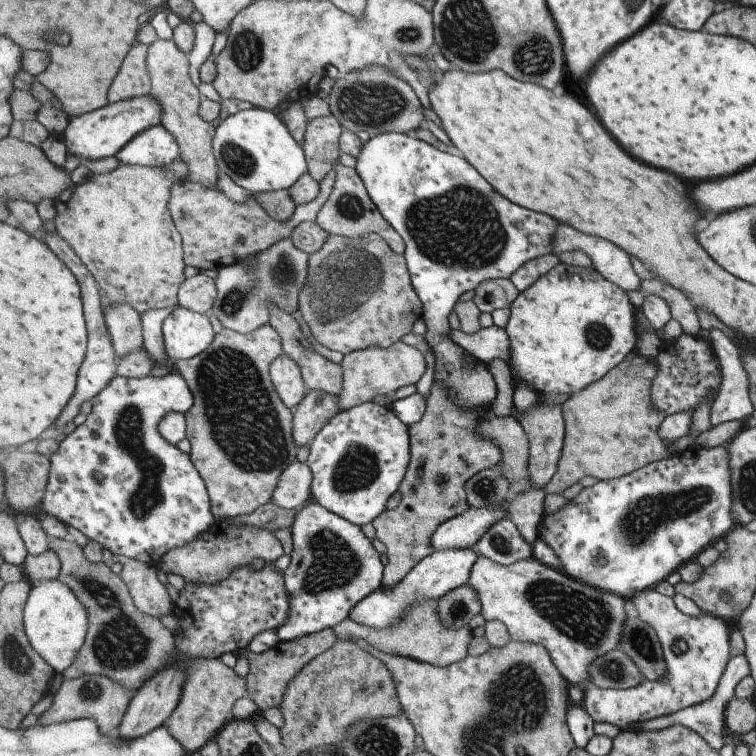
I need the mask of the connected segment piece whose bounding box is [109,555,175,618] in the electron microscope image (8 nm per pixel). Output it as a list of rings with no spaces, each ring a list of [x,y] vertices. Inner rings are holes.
[[[125,555],[112,556],[109,564],[114,562],[122,564],[120,576],[130,588],[135,604],[145,614],[157,618],[175,614],[175,603],[165,584],[157,578],[157,568]]]

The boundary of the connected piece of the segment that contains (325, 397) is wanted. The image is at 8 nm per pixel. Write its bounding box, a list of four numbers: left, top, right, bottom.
[294,390,341,446]

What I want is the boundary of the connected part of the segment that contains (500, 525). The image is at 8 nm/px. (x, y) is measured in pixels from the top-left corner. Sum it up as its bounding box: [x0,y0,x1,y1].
[476,518,534,565]

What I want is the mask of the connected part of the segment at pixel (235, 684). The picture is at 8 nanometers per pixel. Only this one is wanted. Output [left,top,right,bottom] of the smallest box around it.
[167,659,249,755]

